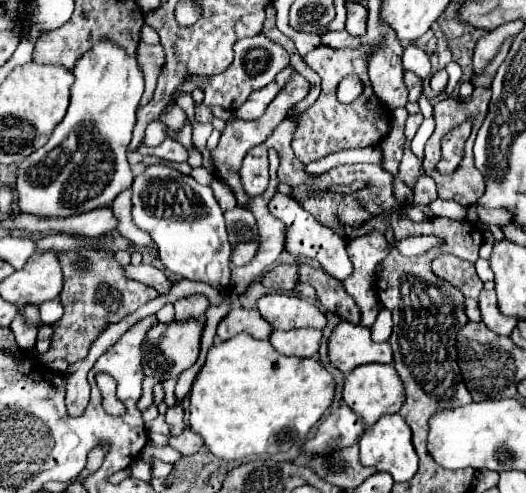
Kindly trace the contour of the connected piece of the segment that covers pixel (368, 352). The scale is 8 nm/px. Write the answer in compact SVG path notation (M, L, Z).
M342 320L336 326L328 342L328 354L330 354L330 362L344 374L352 372L356 366L362 364L392 362L390 342L372 342L368 326L350 324L346 320Z

